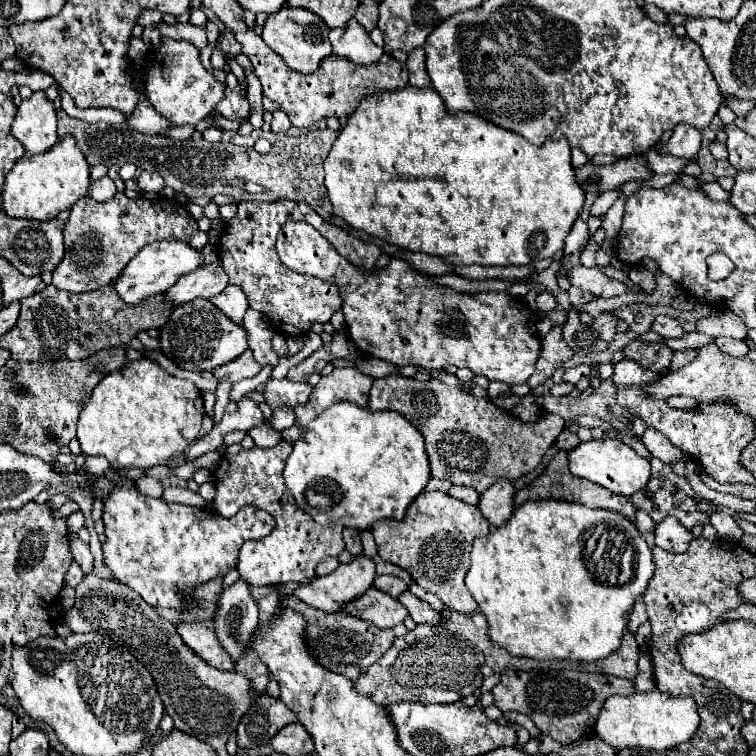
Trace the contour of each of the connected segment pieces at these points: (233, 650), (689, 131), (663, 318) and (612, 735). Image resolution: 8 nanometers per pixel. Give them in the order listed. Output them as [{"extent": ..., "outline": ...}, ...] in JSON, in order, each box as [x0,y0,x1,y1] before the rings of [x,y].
[{"extent":[215,579,257,661],"outline":[[[239,579],[221,593],[215,617],[215,633],[235,661],[249,649],[249,639],[257,623],[257,601],[251,595],[251,585]]]},{"extent":[665,123,701,157],"outline":[[[681,123],[673,129],[673,135],[665,147],[675,157],[693,157],[699,153],[701,147],[701,131]]]},{"extent":[651,315,685,339],"outline":[[[657,315],[653,325],[651,325],[651,331],[659,333],[663,337],[673,337],[673,339],[685,335],[685,329],[679,325],[679,321],[669,317],[669,315]]]},{"extent":[595,689,699,751],"outline":[[[653,689],[647,693],[633,693],[627,697],[621,695],[609,697],[599,711],[595,733],[617,751],[625,747],[665,751],[689,741],[697,731],[697,725],[699,725],[699,713],[693,697],[687,695],[665,697],[665,693]]]}]

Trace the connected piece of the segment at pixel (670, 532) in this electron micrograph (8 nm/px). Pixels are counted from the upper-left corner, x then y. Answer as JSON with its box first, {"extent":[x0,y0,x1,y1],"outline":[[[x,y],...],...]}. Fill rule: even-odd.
{"extent":[655,517,693,553],"outline":[[[665,517],[661,523],[655,525],[655,545],[665,551],[685,553],[691,541],[693,533],[685,529],[675,517]]]}

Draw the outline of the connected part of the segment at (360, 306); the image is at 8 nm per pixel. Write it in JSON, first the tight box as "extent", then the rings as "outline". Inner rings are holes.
{"extent":[277,223,541,385],"outline":[[[285,223],[277,237],[277,253],[285,267],[297,273],[305,273],[339,287],[347,331],[355,345],[377,359],[389,361],[397,367],[421,365],[431,369],[445,369],[449,365],[469,367],[475,375],[485,375],[489,381],[503,381],[509,385],[527,383],[535,373],[535,363],[541,351],[541,339],[535,329],[535,313],[525,301],[511,297],[509,293],[459,293],[433,281],[431,275],[419,273],[411,263],[393,257],[389,265],[373,271],[365,271],[351,261],[345,261],[325,237],[309,223]]]}

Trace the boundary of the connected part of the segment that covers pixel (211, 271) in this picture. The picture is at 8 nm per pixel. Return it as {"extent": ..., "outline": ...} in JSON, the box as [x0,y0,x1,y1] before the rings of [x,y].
{"extent":[165,261,227,305],"outline":[[[221,261],[203,265],[191,273],[185,273],[179,277],[179,281],[165,291],[167,299],[173,305],[183,305],[189,303],[197,297],[211,299],[213,295],[221,293],[227,287],[227,277]]]}

